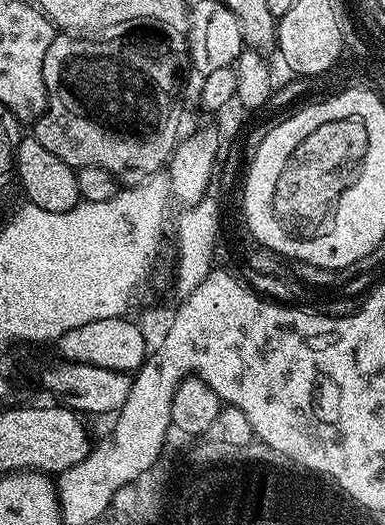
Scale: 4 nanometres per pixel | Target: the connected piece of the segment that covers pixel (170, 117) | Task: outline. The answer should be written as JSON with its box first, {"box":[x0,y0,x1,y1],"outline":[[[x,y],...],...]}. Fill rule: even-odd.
{"box":[33,32,180,187],"outline":[[[67,32],[56,33],[53,44],[49,44],[49,52],[45,52],[45,64],[43,65],[43,79],[47,89],[47,110],[40,116],[38,122],[33,126],[33,137],[36,138],[53,156],[65,160],[65,164],[76,168],[81,166],[92,166],[93,168],[105,168],[115,177],[116,182],[124,187],[135,186],[144,182],[146,178],[152,178],[154,174],[160,173],[168,165],[171,153],[175,151],[180,141],[179,134],[179,62],[167,50],[154,50],[151,46],[130,46],[123,42],[120,46],[111,46],[106,50],[95,40],[79,40],[75,46],[75,54],[71,54],[72,35]]]}

